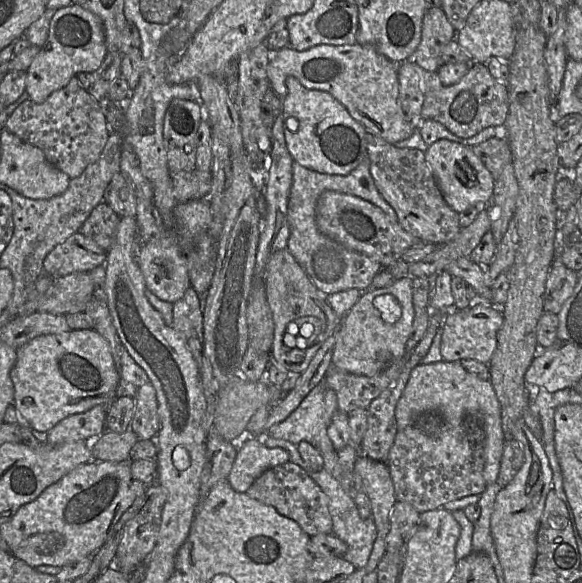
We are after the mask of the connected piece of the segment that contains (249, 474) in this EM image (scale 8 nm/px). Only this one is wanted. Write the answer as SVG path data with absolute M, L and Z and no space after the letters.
M245 436L238 443L227 480L235 491L246 493L254 480L265 470L285 462L289 462L286 450L266 447L256 437Z

